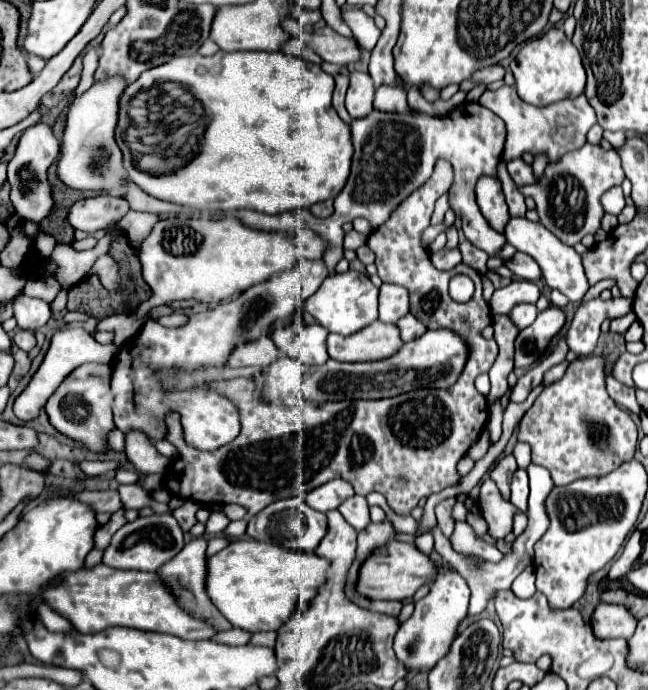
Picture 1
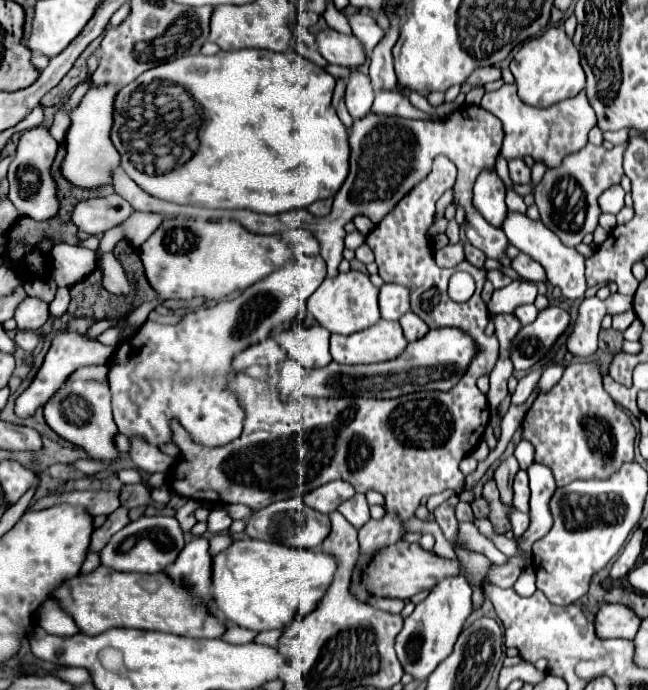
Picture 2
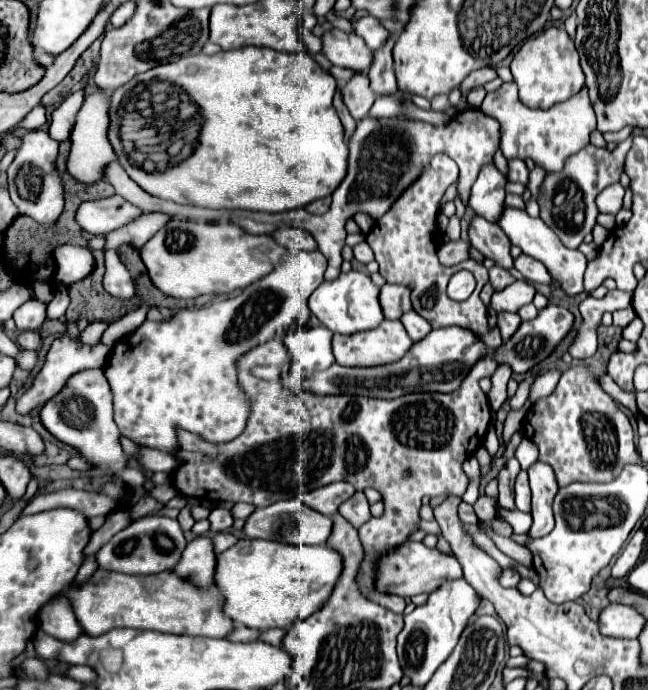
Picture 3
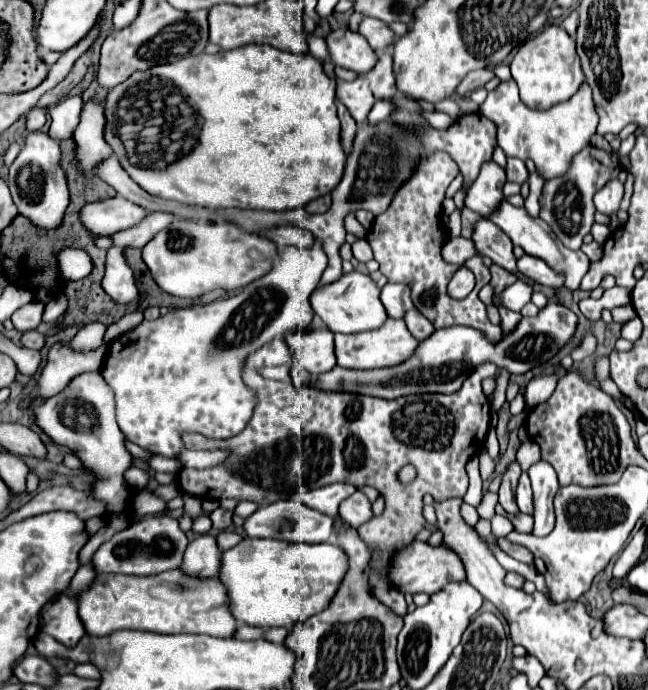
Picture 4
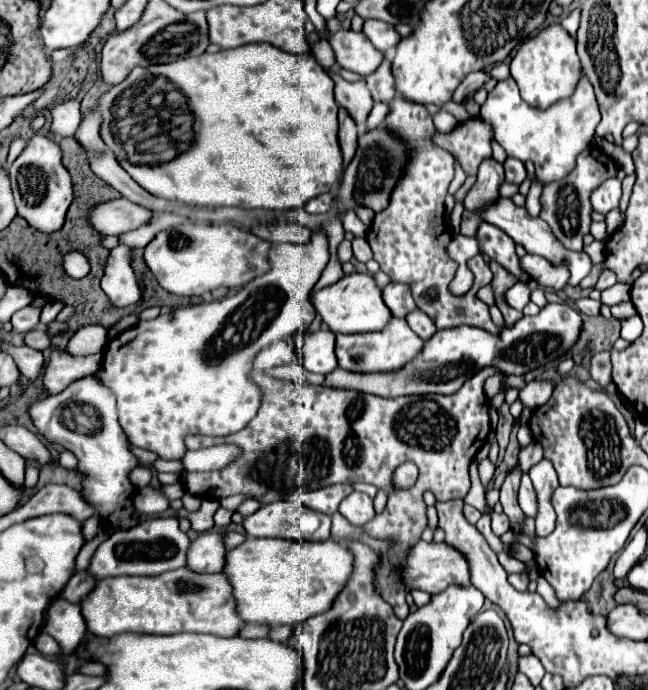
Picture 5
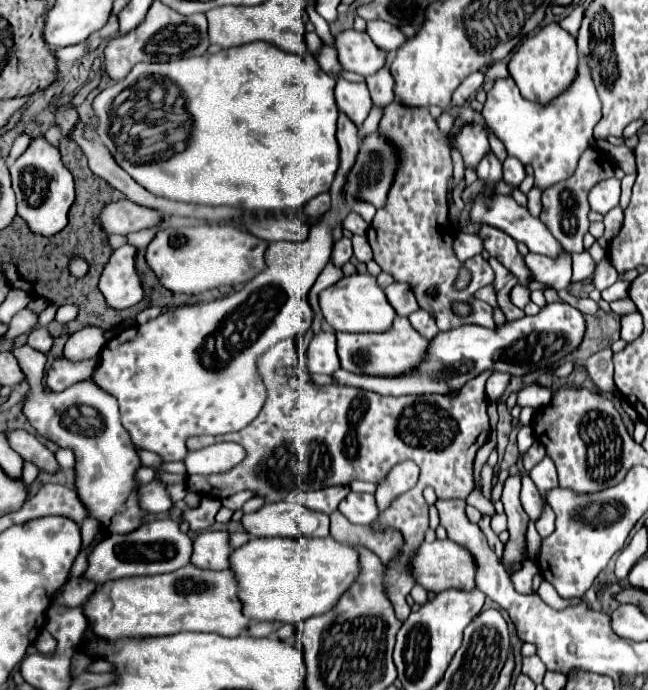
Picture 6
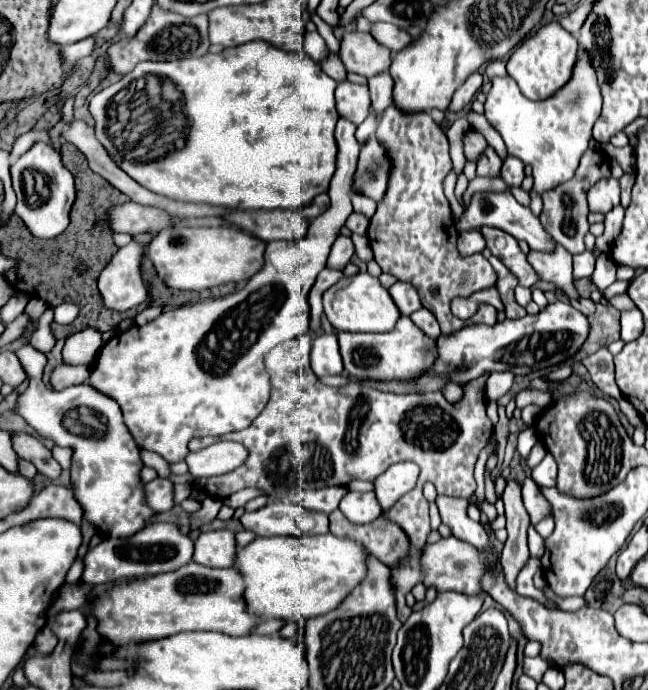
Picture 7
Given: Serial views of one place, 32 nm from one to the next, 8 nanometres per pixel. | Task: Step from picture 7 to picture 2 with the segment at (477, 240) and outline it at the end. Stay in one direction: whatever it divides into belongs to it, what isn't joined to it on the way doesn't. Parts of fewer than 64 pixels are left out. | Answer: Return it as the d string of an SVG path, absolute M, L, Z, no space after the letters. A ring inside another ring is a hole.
M464 242L458 244L448 244L440 250L436 250L436 262L442 264L442 268L454 268L464 260Z

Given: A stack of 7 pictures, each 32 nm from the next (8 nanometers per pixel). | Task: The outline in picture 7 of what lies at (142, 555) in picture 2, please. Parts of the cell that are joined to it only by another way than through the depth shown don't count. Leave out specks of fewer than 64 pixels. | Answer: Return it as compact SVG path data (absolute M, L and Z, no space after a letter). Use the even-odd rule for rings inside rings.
M152 522L150 528L144 528L138 536L132 538L106 538L96 548L88 550L84 556L84 572L82 582L96 586L104 582L112 582L124 576L152 576L162 572L172 572L192 560L194 544L188 536L180 534L174 524L168 522Z

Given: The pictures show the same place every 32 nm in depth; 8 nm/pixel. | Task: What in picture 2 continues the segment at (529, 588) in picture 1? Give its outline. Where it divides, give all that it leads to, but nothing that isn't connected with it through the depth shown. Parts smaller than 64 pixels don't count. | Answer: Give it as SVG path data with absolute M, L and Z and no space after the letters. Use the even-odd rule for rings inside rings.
M526 568L526 572L520 576L520 580L514 584L514 590L520 594L520 596L532 596L534 590L536 590L536 584L534 584L534 568Z

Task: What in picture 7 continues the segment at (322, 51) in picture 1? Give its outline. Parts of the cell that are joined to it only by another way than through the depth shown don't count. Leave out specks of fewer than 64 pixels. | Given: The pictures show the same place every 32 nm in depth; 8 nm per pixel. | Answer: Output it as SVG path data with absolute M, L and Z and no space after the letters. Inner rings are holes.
M346 32L342 40L342 62L348 72L372 78L386 72L392 64L392 54L386 46L364 32Z

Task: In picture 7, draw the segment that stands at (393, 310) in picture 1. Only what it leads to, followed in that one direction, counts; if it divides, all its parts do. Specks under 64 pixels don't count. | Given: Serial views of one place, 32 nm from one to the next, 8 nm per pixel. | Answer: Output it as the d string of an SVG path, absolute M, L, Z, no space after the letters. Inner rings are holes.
M396 282L394 286L388 288L388 292L392 292L392 298L396 298L396 304L398 304L402 316L410 316L412 312L416 312L422 306L420 296L410 282Z

